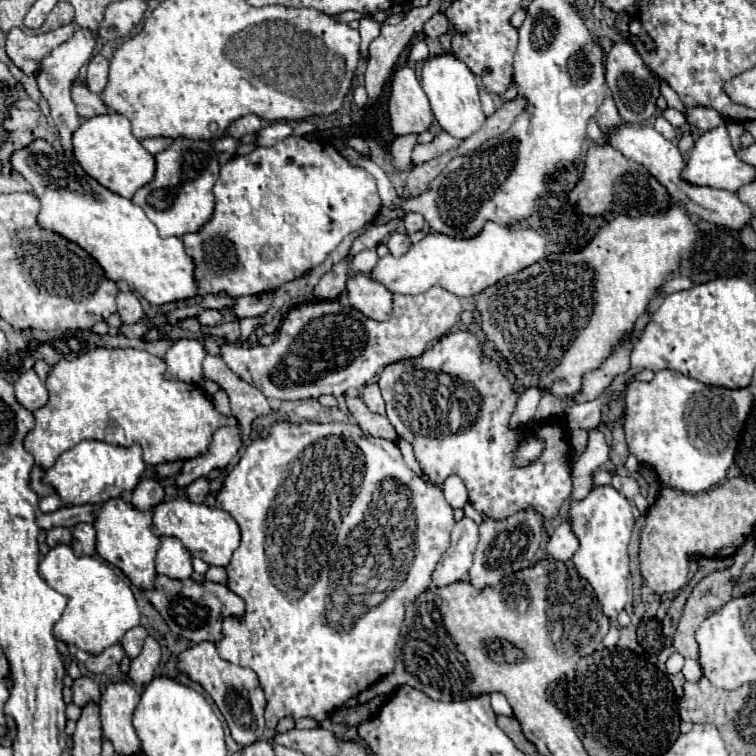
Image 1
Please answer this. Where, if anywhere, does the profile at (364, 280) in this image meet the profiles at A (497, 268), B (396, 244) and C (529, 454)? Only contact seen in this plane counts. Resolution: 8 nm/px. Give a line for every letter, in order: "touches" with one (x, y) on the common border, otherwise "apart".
A: touches (381, 283)
B: apart
C: apart

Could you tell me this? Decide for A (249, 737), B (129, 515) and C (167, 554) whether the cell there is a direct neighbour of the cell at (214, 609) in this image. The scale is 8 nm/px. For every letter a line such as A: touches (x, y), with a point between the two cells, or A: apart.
A: touches (204, 640)
B: touches (153, 584)
C: touches (172, 578)

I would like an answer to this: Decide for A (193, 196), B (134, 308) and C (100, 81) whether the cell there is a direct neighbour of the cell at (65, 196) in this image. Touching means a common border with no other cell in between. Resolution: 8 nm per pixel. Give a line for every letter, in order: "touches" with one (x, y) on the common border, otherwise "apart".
A: touches (153, 222)
B: touches (137, 294)
C: apart

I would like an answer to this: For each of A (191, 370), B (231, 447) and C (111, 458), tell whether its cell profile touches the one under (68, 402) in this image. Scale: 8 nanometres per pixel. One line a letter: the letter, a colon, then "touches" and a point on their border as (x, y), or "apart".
A: touches (173, 379)
B: touches (210, 442)
C: touches (105, 442)

